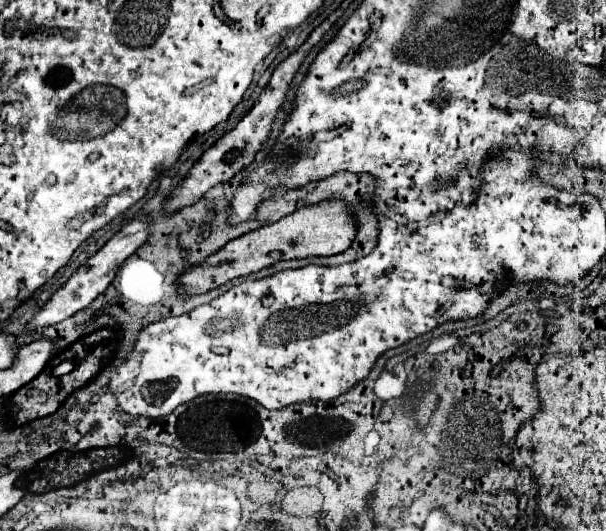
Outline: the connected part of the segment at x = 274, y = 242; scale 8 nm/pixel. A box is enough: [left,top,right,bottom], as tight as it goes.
[177,200,357,296]

